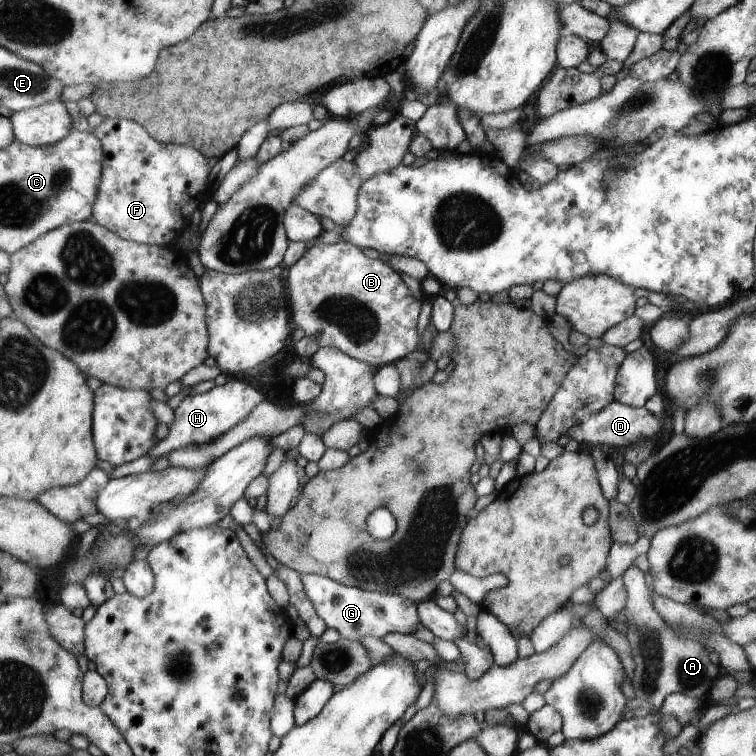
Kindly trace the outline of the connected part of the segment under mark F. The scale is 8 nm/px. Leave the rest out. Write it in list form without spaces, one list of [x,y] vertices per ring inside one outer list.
[[[106,117],[93,130],[94,136],[103,143],[104,160],[99,196],[95,200],[92,218],[96,224],[115,232],[124,240],[146,243],[156,246],[172,246],[176,238],[182,236],[182,230],[190,224],[190,212],[202,206],[200,198],[213,196],[216,187],[206,184],[210,174],[209,158],[203,153],[186,145],[160,143],[140,123],[130,119]]]

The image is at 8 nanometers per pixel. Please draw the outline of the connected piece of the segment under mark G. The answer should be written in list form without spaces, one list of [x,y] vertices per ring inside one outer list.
[[[301,575],[306,594],[327,628],[336,628],[342,638],[359,641],[362,637],[382,639],[390,633],[410,633],[419,622],[417,604],[396,593],[365,591],[320,575]]]

